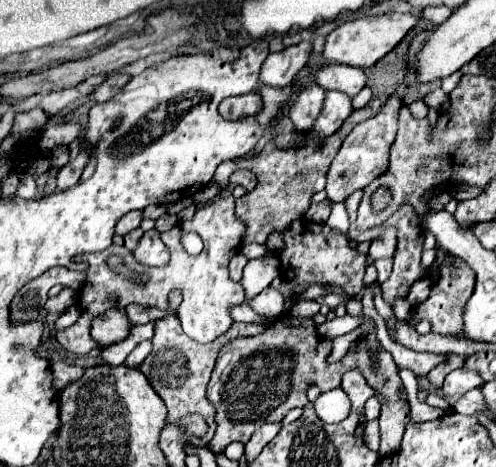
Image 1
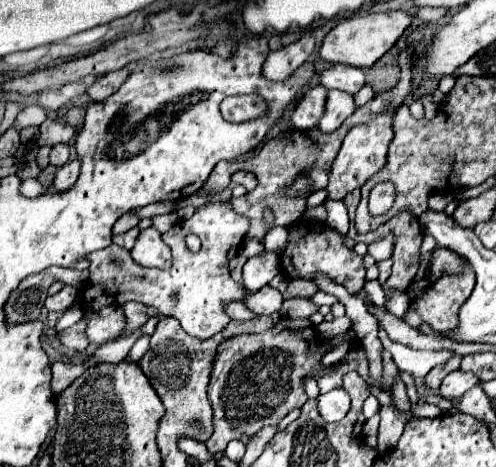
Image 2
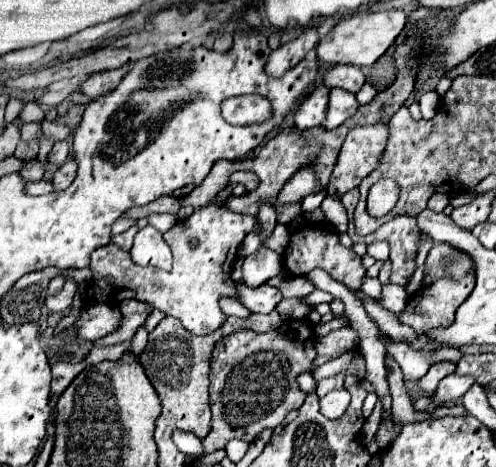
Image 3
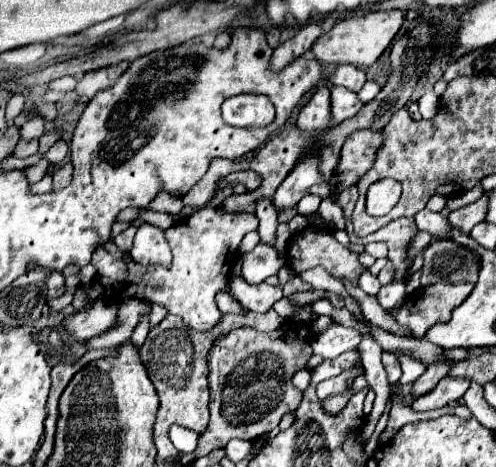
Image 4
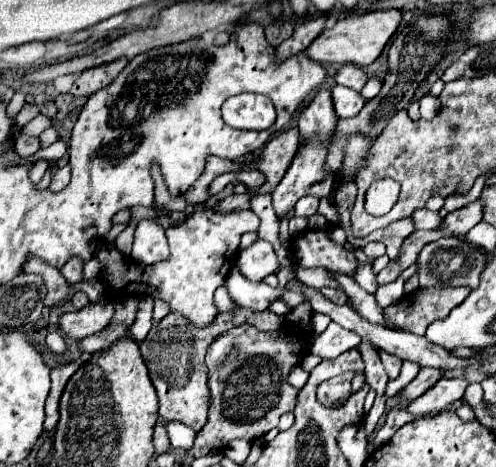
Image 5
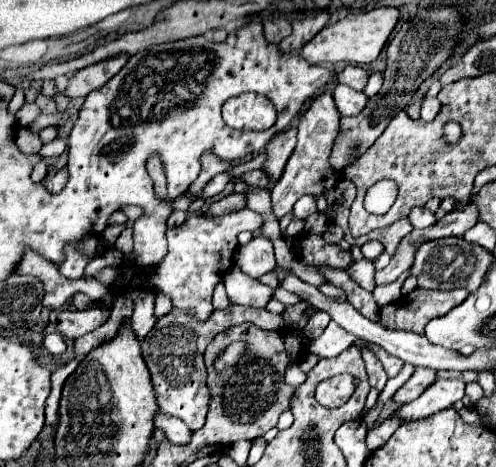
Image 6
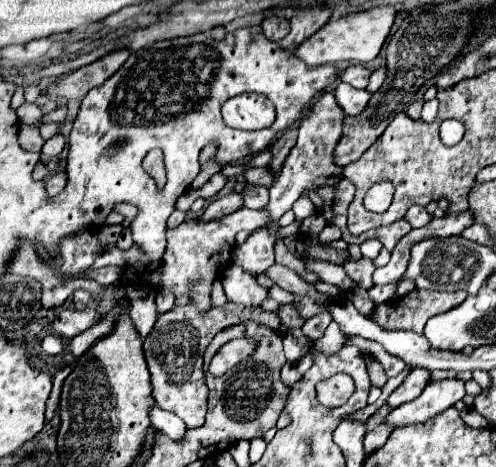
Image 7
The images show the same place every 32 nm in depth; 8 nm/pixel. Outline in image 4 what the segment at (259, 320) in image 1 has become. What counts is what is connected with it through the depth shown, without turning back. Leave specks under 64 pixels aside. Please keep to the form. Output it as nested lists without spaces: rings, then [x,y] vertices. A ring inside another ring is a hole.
[[[226,292],[218,294],[216,296],[216,302],[218,302],[218,308],[220,308],[222,314],[234,314],[234,312],[240,314],[240,312],[244,312],[244,308],[230,294],[226,294]]]

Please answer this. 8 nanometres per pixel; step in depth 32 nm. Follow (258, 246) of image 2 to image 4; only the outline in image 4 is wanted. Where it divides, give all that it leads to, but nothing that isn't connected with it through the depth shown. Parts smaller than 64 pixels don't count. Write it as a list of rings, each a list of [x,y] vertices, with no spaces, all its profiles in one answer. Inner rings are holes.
[[[257,231],[247,233],[239,246],[238,251],[240,254],[251,251],[260,242],[260,237]]]

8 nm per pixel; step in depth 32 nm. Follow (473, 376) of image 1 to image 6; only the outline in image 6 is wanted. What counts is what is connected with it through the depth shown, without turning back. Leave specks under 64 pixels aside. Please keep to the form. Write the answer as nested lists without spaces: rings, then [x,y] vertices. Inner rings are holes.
[[[436,380],[422,396],[412,400],[410,404],[404,404],[396,414],[404,418],[406,422],[412,420],[424,420],[440,410],[450,408],[454,402],[464,398],[464,380]]]

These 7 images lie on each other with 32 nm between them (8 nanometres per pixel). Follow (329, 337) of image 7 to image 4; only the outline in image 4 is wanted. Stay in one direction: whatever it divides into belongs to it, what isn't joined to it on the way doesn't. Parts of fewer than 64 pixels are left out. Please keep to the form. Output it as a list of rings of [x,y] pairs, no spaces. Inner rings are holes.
[[[334,326],[334,328],[328,328],[324,334],[314,338],[312,349],[315,355],[336,358],[342,352],[356,349],[361,339],[360,333],[354,329]]]

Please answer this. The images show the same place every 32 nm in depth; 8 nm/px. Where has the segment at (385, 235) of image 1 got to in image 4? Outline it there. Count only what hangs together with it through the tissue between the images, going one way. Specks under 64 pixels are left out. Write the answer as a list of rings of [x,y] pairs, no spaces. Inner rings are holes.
[[[372,242],[372,244],[366,246],[366,254],[374,256],[374,258],[386,258],[388,246],[386,246],[386,242]]]

